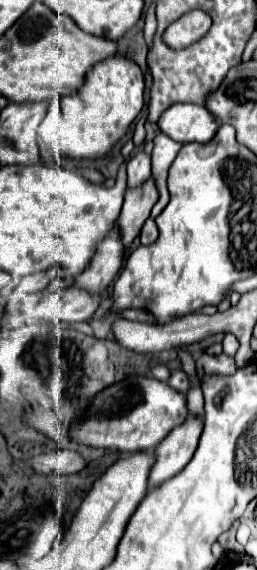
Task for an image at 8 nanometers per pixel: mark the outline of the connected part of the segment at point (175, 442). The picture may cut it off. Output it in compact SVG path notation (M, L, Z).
M188 414L188 418L156 446L156 464L150 472L150 488L176 476L192 460L202 434L202 426L204 420L200 416Z

